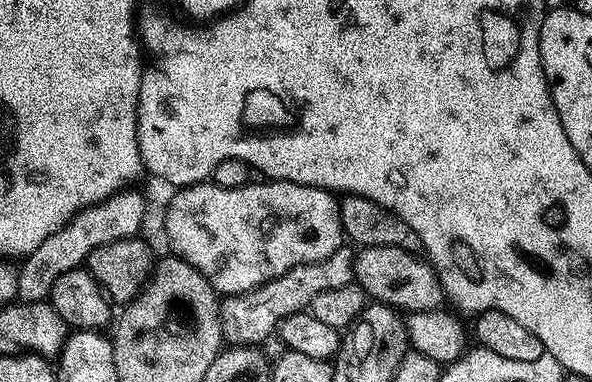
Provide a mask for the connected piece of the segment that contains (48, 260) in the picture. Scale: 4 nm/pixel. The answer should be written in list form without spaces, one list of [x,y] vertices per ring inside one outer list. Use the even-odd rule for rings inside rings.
[[[126,188],[112,194],[104,202],[96,202],[93,206],[80,210],[55,236],[47,236],[35,252],[24,259],[17,275],[17,296],[23,302],[44,302],[49,297],[51,288],[63,272],[78,269],[85,258],[95,248],[103,244],[119,242],[124,238],[140,235],[141,225],[145,222],[145,198],[134,188]]]

